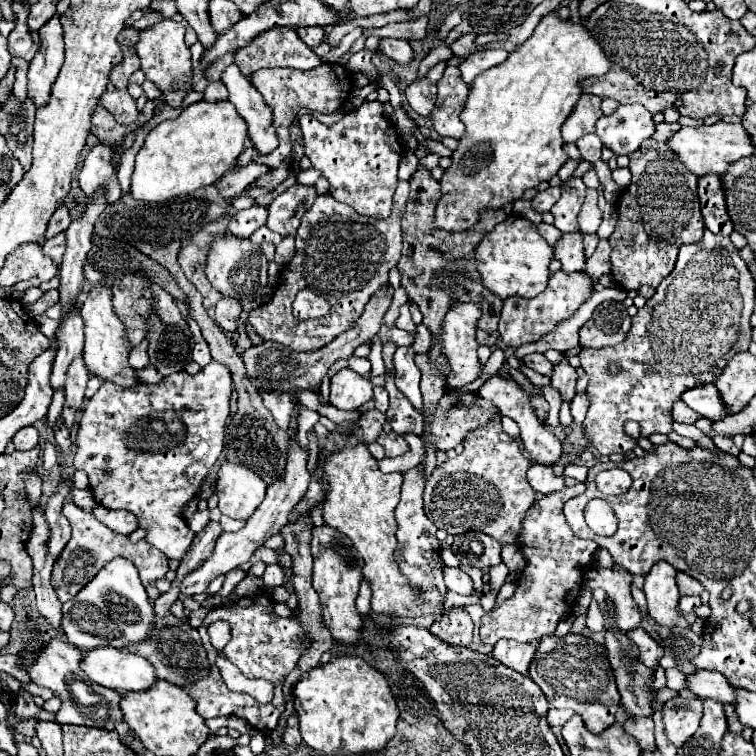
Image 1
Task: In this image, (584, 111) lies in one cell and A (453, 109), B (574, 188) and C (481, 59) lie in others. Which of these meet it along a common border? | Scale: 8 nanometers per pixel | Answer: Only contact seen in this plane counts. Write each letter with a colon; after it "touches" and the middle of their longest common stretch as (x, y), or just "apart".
A: apart
B: apart
C: apart

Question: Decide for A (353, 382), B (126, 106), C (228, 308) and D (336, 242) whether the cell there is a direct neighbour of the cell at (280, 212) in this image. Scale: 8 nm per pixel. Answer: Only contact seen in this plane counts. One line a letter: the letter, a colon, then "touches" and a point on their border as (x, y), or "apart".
A: apart
B: apart
C: apart
D: touches (304, 213)

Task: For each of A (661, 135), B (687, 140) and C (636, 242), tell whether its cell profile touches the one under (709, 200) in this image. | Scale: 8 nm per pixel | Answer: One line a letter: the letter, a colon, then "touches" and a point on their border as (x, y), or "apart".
A: apart
B: touches (711, 173)
C: touches (699, 204)

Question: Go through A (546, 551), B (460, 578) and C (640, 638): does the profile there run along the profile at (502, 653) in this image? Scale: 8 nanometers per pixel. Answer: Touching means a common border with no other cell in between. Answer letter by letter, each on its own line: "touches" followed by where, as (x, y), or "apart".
A: touches (514, 641)
B: apart
C: apart

